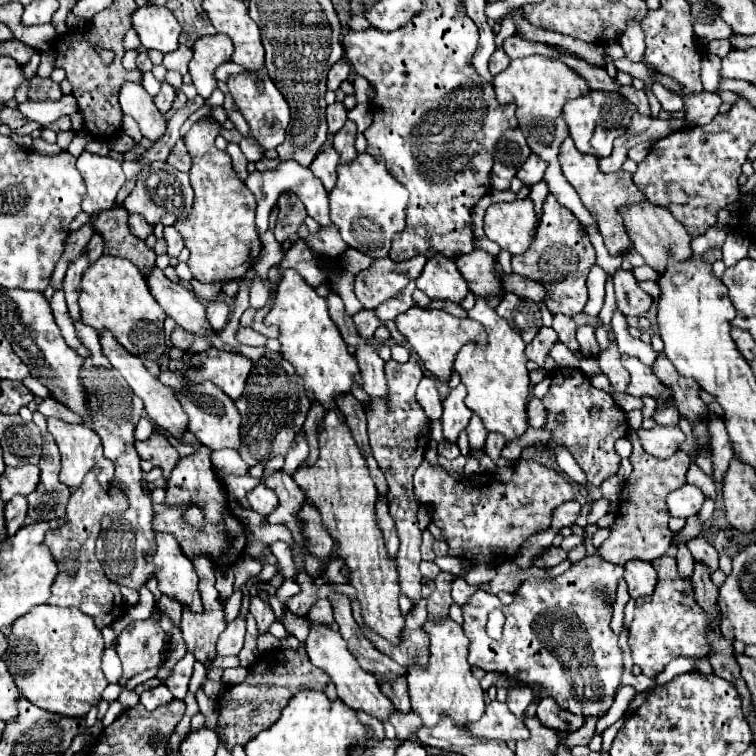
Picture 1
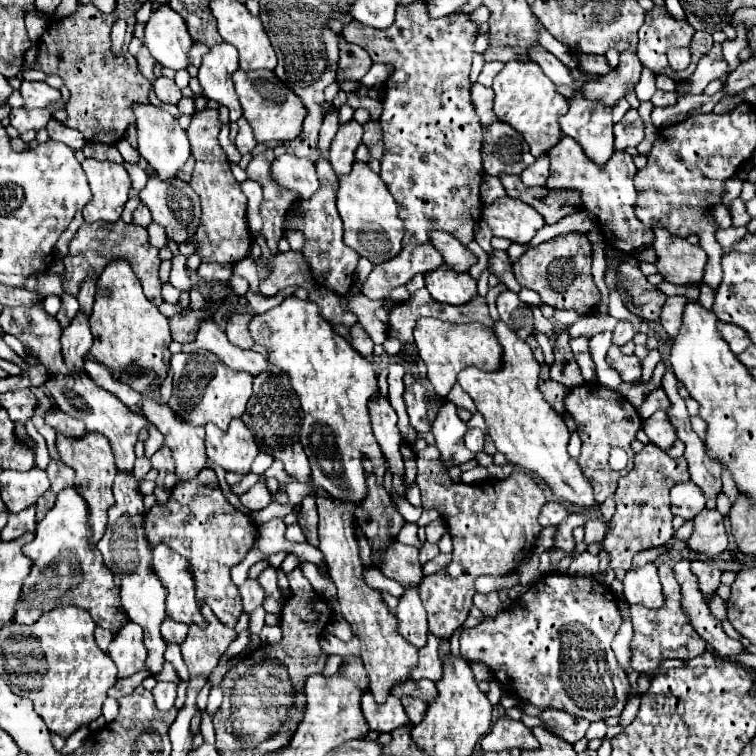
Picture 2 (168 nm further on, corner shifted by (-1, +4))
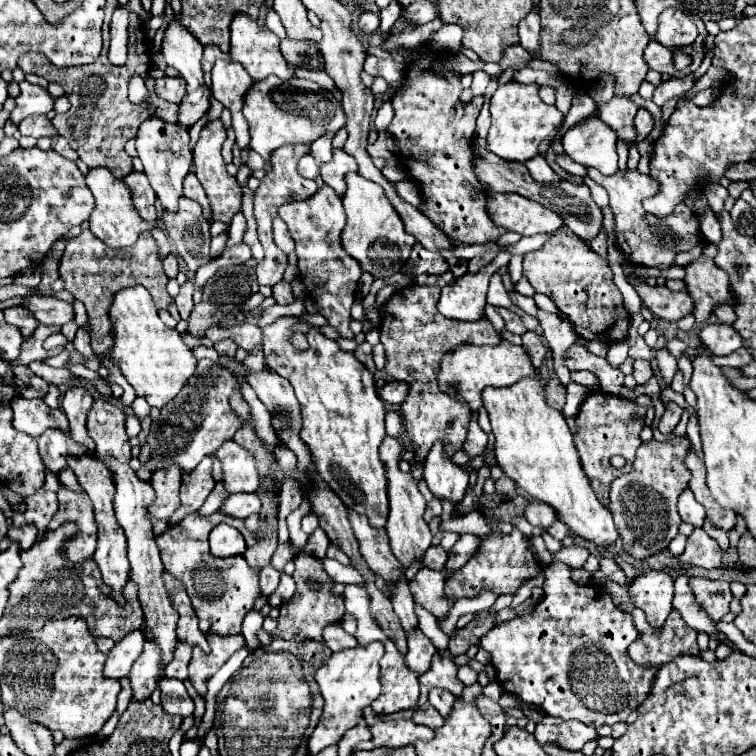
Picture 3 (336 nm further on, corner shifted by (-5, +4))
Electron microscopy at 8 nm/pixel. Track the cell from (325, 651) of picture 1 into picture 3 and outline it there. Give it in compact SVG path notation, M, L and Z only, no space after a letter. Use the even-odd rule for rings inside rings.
M365 712L365 716L373 732L375 746L401 748L401 746L413 744L415 740L433 740L435 736L431 728L419 726L413 720L381 720L373 712Z

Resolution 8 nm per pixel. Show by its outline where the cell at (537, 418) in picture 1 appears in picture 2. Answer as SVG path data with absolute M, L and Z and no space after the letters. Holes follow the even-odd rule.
M545 380L545 382L539 386L539 390L541 390L541 394L545 396L545 402L547 402L549 406L553 406L555 412L559 412L559 414L565 412L565 408L563 408L563 398L567 396L567 388L565 388L563 384L559 384L559 382L555 382L555 380Z

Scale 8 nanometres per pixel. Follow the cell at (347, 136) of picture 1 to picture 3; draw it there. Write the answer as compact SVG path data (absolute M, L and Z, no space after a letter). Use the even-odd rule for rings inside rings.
M335 150L333 152L333 160L329 164L323 164L321 166L321 178L327 186L331 186L337 196L343 196L345 194L345 174L347 172L357 172L357 162L347 156L347 152L343 150Z

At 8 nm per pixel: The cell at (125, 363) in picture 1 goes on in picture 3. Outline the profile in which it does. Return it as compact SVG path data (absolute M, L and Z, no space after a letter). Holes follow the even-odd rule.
M205 458L189 476L183 478L181 506L169 518L169 524L175 524L177 520L185 518L189 512L197 512L203 506L209 492L213 490L213 486L215 486L215 480L211 476L211 458Z

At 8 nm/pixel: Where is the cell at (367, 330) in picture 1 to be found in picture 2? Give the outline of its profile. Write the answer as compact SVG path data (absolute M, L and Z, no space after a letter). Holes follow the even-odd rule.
M357 322L357 324L353 324L353 328L351 328L351 336L353 336L353 348L359 352L359 354L363 354L363 356L367 356L367 354L371 354L373 352L373 340L371 340L371 336L365 332L365 328Z

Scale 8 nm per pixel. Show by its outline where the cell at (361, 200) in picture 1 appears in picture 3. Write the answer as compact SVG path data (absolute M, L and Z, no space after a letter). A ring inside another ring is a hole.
M357 172L349 174L343 208L347 214L347 224L341 232L341 246L345 248L345 252L375 278L389 278L399 272L405 260L409 260L409 252L415 244L415 238L405 232L401 218L391 208L389 200L383 196L383 188L379 188L379 184L371 180L365 180Z

